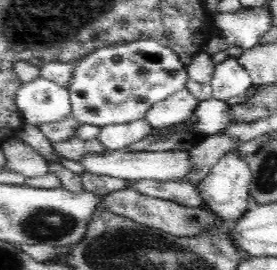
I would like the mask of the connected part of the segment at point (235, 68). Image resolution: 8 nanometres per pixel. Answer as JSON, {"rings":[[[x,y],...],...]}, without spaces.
{"rings":[[[232,56],[215,67],[209,83],[213,98],[220,101],[242,95],[253,84],[250,74],[237,62],[237,58]]]}

